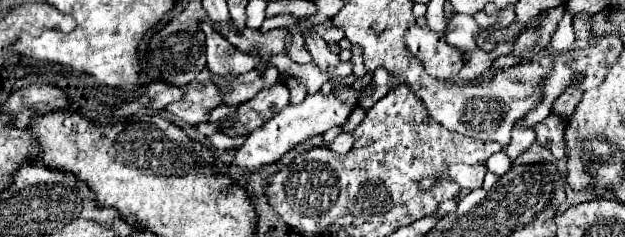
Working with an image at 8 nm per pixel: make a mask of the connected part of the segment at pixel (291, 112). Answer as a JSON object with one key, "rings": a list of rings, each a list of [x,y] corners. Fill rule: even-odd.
{"rings":[[[346,87],[342,93],[336,95],[330,93],[328,97],[324,97],[316,93],[316,95],[308,95],[300,105],[288,105],[278,115],[274,115],[262,129],[248,135],[248,139],[242,143],[242,147],[238,147],[238,153],[234,155],[234,165],[242,173],[256,173],[262,167],[280,161],[288,151],[298,147],[300,143],[316,135],[322,135],[332,127],[340,127],[350,117],[350,111],[356,107],[360,95],[362,95],[360,91]]]}

